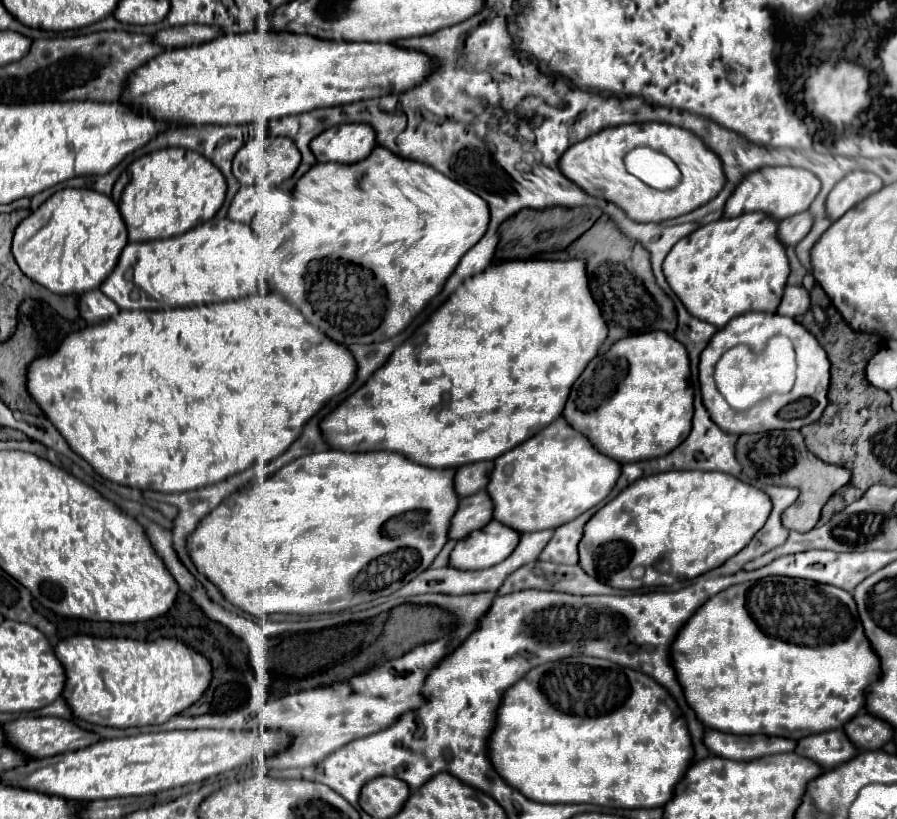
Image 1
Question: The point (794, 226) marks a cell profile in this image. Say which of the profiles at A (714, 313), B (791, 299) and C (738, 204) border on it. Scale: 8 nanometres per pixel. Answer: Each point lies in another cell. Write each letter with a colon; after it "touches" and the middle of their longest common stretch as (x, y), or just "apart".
A: touches (776, 236)
B: apart
C: touches (793, 215)

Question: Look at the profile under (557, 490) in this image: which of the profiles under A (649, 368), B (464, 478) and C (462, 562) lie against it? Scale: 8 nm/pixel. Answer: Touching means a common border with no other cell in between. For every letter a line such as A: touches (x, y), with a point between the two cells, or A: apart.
A: touches (590, 442)
B: touches (489, 474)
C: touches (506, 525)

